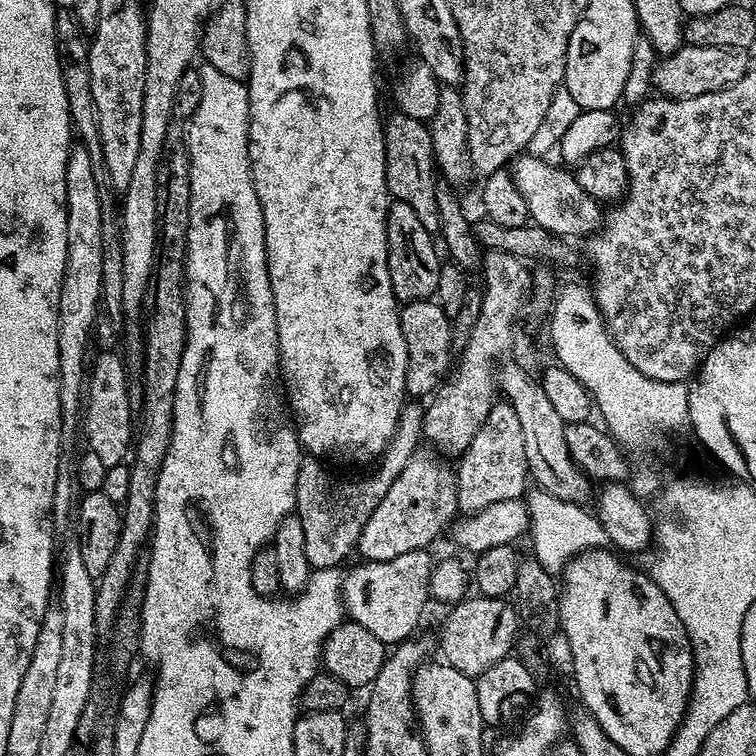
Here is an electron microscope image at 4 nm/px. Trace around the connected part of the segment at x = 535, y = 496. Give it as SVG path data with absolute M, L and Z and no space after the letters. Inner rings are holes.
M541 490L532 491L529 491L526 496L528 527L530 537L532 536L531 555L547 572L563 573L565 566L581 552L589 552L591 548L602 548L608 544L606 530L602 530L598 518L587 507L560 501L550 493Z

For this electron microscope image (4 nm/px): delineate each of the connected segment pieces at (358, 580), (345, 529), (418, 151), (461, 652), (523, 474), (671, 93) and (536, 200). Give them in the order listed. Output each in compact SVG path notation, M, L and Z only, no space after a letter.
M419 548L410 550L410 554L398 554L398 558L390 558L386 562L369 560L360 562L357 568L347 569L344 572L344 610L347 619L358 622L358 626L366 626L366 630L370 630L370 634L375 634L386 646L395 646L409 639L424 616L424 607L430 603L429 588L434 567L430 553Z
M405 403L400 411L400 421L388 449L379 457L372 476L365 480L343 480L332 472L323 468L321 461L316 458L301 459L296 483L295 515L300 517L302 531L306 537L306 558L313 570L321 568L340 568L343 560L351 552L357 551L360 535L370 518L374 514L378 502L386 498L386 490L390 490L394 478L402 474L406 462L418 451L424 434L424 408L419 403Z
M399 110L383 121L384 149L386 150L386 182L393 201L400 201L418 214L419 221L426 230L436 234L440 230L438 202L434 198L434 186L438 179L438 169L432 154L432 139L428 124L418 118L410 118Z
M472 594L447 609L448 617L440 628L440 652L447 664L454 666L454 670L462 670L462 674L475 678L490 670L494 662L510 655L516 631L522 628L522 621L517 609L511 603L508 605L508 602L498 596Z
M497 402L490 414L486 414L478 434L474 434L474 442L470 442L463 456L459 457L454 471L456 506L461 513L480 512L486 506L494 506L494 502L519 500L525 495L530 484L525 439L522 438L521 423L511 403Z
M685 43L674 54L663 57L656 64L652 71L652 82L655 91L661 97L670 100L685 100L698 94L710 94L714 90L722 90L738 82L738 78L747 74L750 67L748 55L749 53L742 48L694 46Z
M521 154L512 160L510 171L518 186L518 194L526 198L531 223L565 238L593 235L602 224L602 208L597 200L590 198L590 194L578 186L575 175L567 167L559 163L547 164L540 156L528 155Z

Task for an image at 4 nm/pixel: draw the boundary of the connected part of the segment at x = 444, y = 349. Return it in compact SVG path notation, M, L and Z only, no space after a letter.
M435 299L410 301L400 308L400 322L402 324L402 338L406 338L406 393L409 397L428 398L444 383L454 364L454 349L452 347L452 320L442 310L442 306Z

